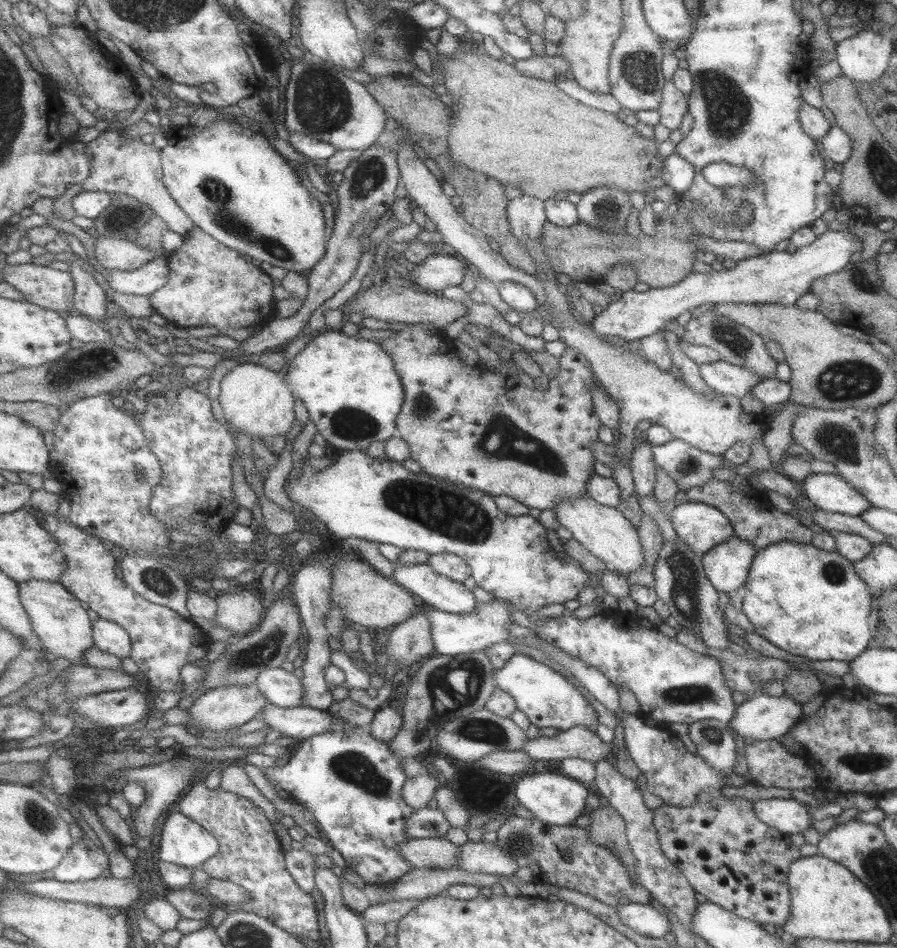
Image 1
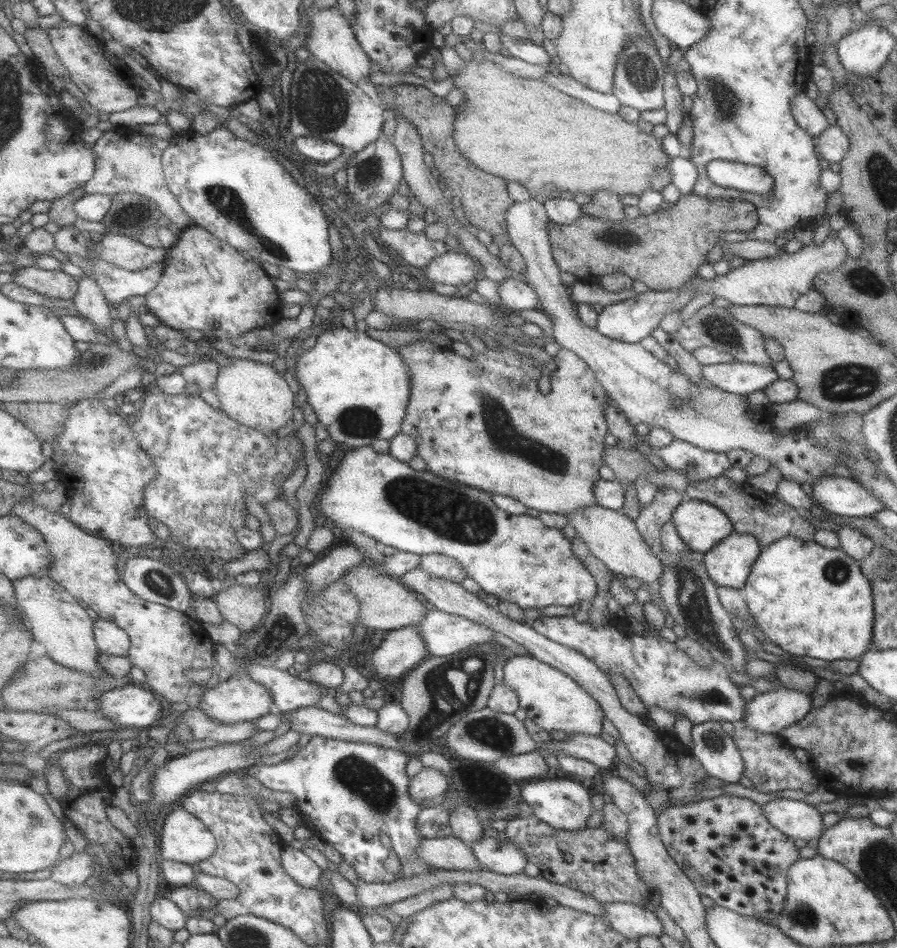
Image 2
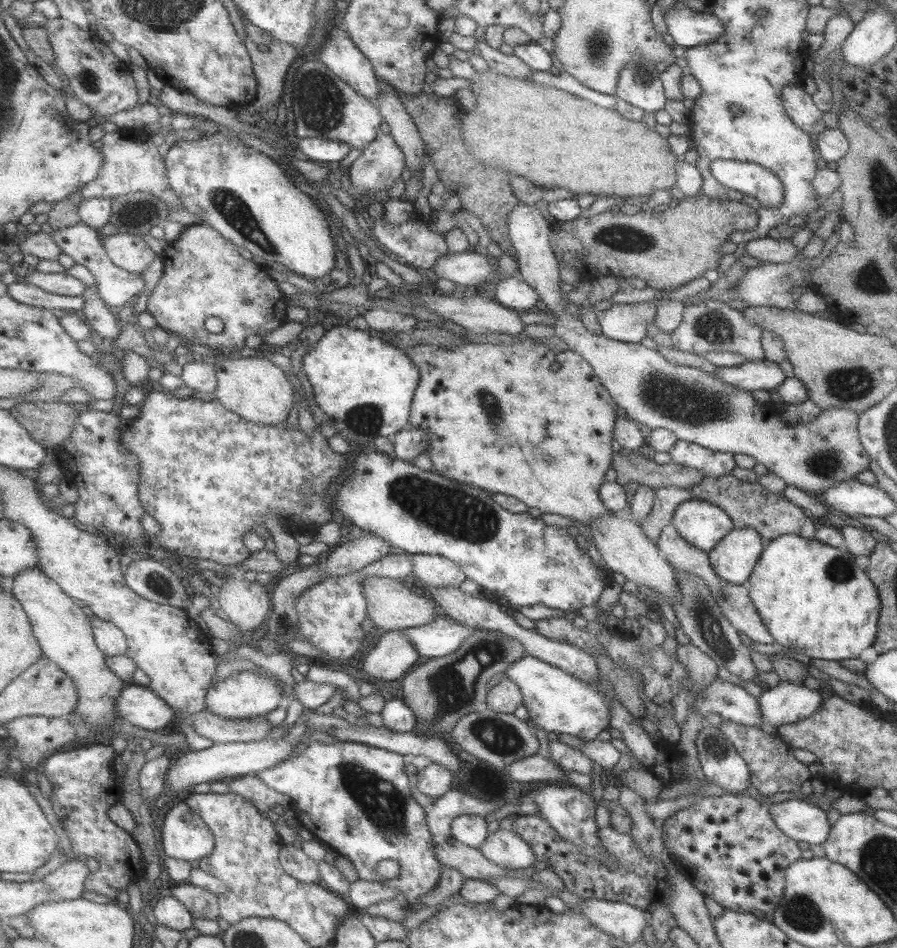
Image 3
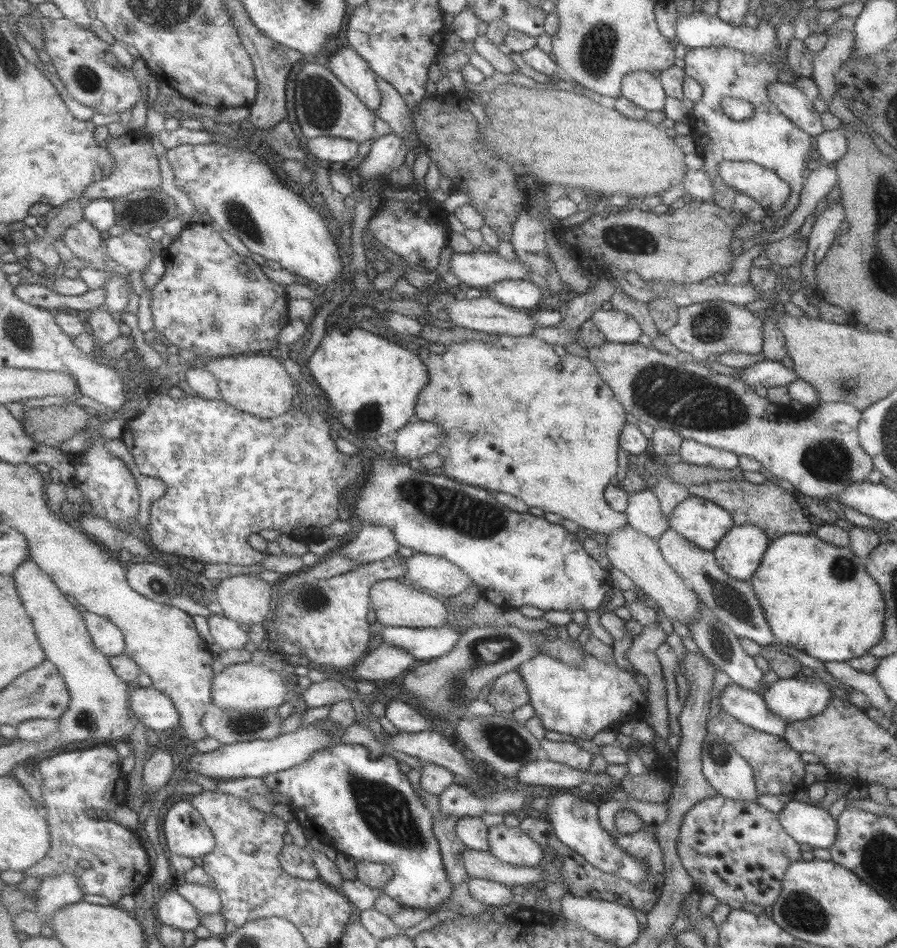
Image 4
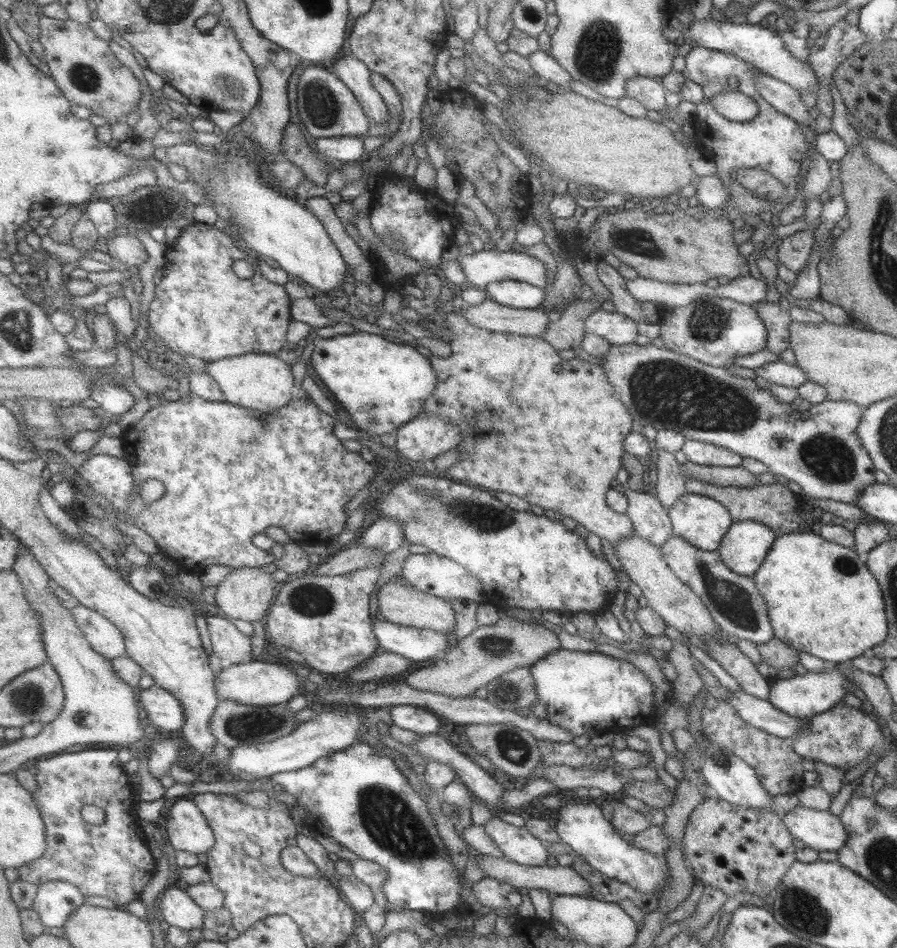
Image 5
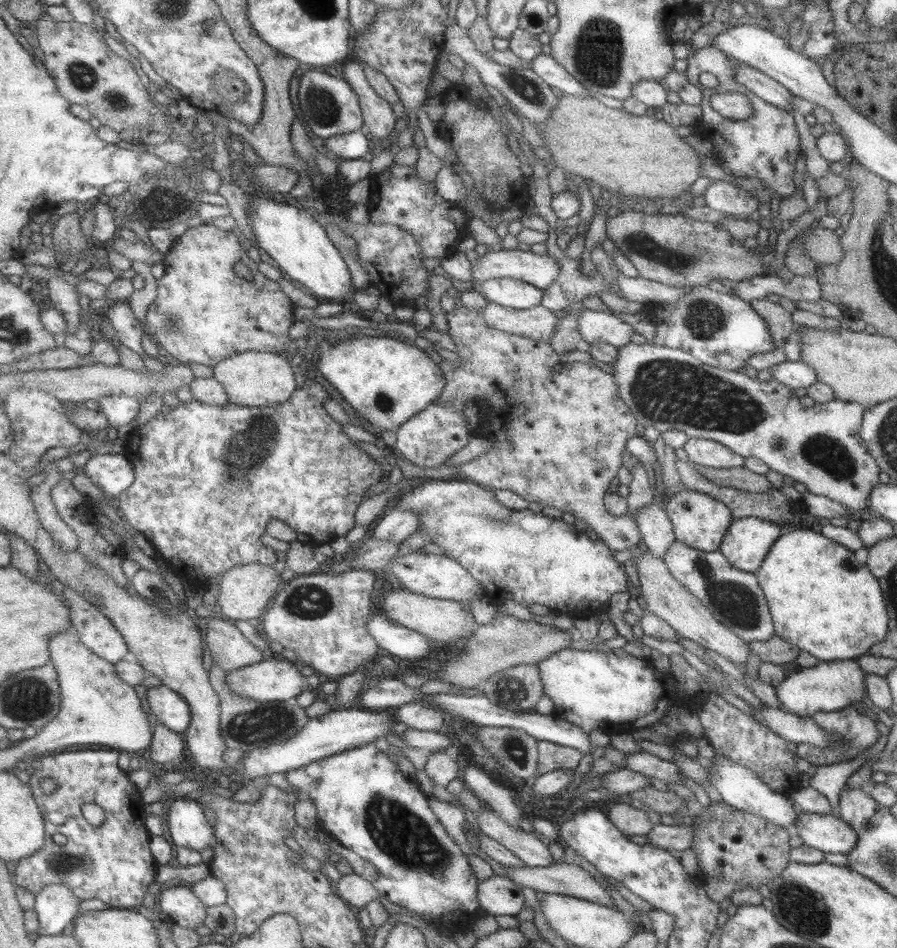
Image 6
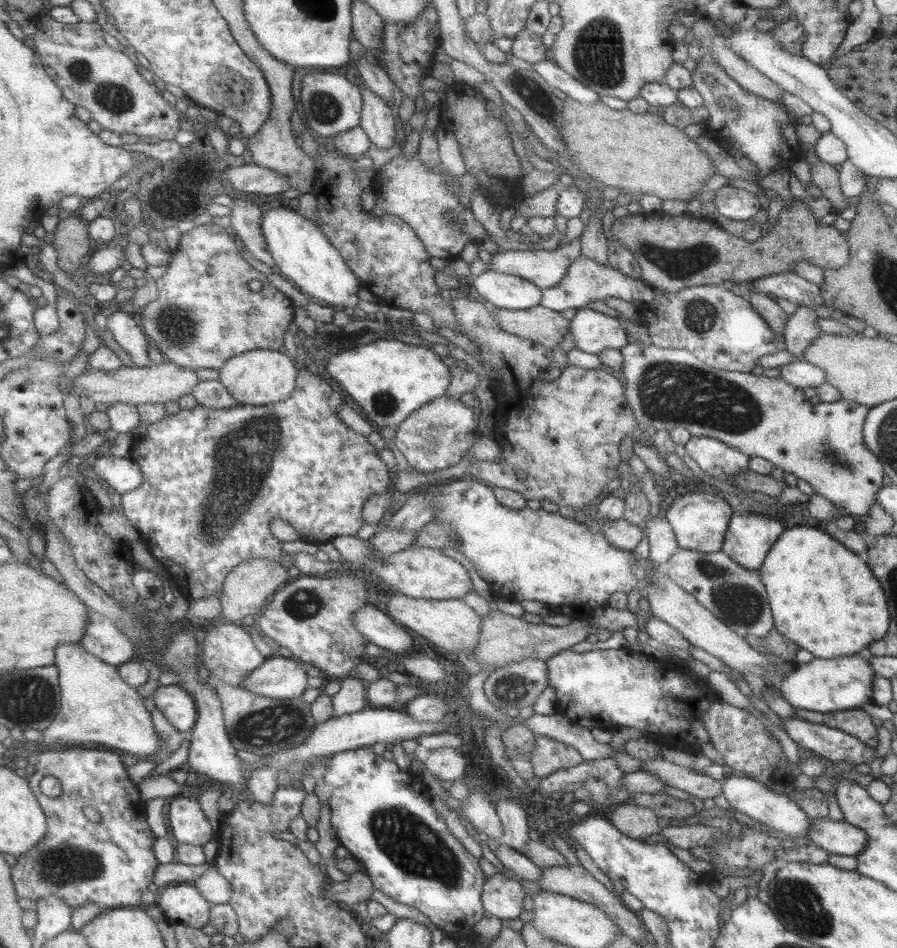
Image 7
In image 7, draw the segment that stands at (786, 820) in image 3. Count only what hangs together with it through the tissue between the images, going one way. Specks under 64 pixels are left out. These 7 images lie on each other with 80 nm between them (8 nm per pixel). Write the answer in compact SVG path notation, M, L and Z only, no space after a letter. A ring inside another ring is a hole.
M827 817L811 819L806 836L811 845L821 848L827 854L856 856L866 845L866 834L845 821Z

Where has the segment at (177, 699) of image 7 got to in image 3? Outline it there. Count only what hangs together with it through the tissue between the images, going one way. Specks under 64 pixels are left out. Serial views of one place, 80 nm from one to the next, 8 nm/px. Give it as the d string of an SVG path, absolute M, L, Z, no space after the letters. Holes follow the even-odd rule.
M132 685L117 698L117 713L125 724L160 731L175 726L180 718L163 697L149 686Z

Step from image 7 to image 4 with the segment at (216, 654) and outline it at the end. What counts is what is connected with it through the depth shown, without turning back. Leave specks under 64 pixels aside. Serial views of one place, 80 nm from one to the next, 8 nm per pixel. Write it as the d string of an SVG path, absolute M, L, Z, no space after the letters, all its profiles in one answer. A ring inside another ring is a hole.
M210 613L207 622L214 642L221 648L221 652L229 649L249 649L251 645L249 634L236 620Z

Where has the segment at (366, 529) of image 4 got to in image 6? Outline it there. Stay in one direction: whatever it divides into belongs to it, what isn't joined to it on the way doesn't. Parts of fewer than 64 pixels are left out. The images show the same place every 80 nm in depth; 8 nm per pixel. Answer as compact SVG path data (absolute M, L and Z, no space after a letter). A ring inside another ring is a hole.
M397 507L380 518L372 537L401 544L413 532L417 532L419 527L420 518L418 514L415 514L412 510L403 510Z

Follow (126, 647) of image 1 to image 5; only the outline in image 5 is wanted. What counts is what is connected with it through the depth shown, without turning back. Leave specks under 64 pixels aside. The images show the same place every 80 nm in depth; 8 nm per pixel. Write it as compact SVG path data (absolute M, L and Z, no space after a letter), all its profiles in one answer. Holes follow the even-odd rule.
M80 603L72 608L72 613L96 652L111 660L127 656L125 636L112 620Z

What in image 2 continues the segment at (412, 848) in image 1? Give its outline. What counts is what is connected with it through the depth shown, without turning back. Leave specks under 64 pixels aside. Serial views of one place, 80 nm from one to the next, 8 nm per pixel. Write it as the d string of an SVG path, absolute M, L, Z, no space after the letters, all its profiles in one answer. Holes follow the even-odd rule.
M455 836L424 838L416 848L416 854L435 869L485 870L480 868L469 843Z

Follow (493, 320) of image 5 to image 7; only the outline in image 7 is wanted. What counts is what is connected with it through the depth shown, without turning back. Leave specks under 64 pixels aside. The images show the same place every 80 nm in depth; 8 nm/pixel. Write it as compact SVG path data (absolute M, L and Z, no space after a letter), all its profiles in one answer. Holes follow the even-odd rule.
M542 305L529 310L497 308L494 316L506 332L534 340L553 352L569 332L572 324L572 319L564 318L561 312L550 310Z

